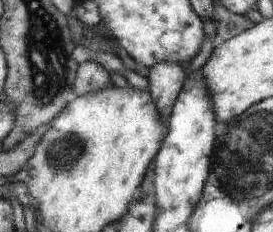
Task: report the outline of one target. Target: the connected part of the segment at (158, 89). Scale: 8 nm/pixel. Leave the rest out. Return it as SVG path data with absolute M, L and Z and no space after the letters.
M162 61L150 69L147 79L150 85L148 92L160 111L162 122L167 126L172 107L184 87L186 72L179 63Z

